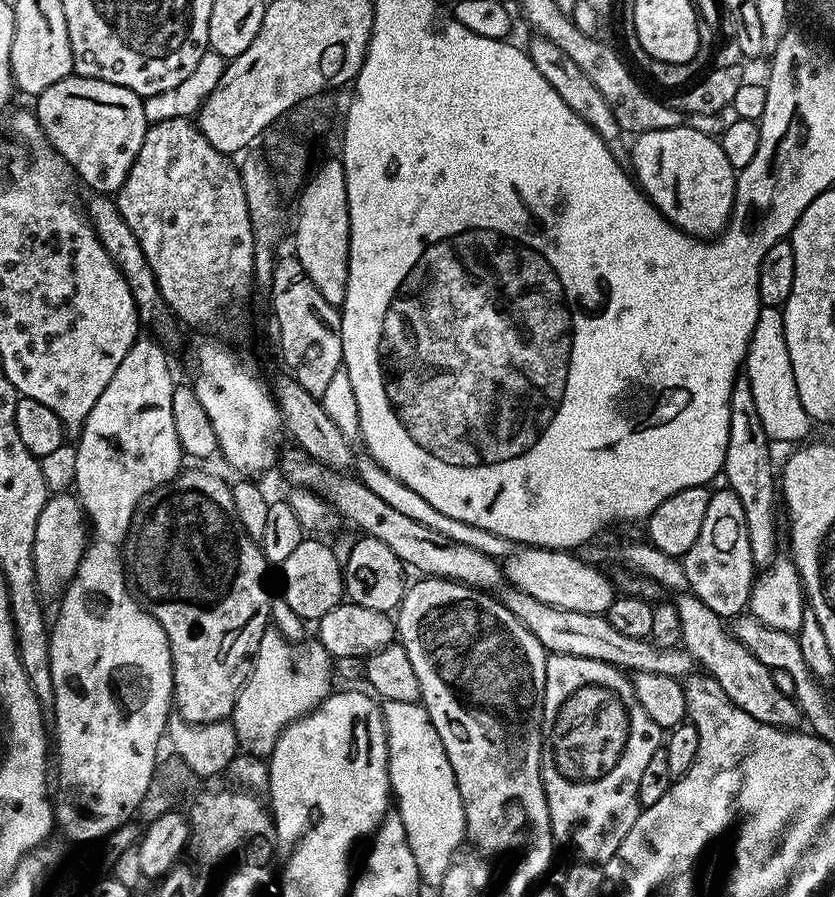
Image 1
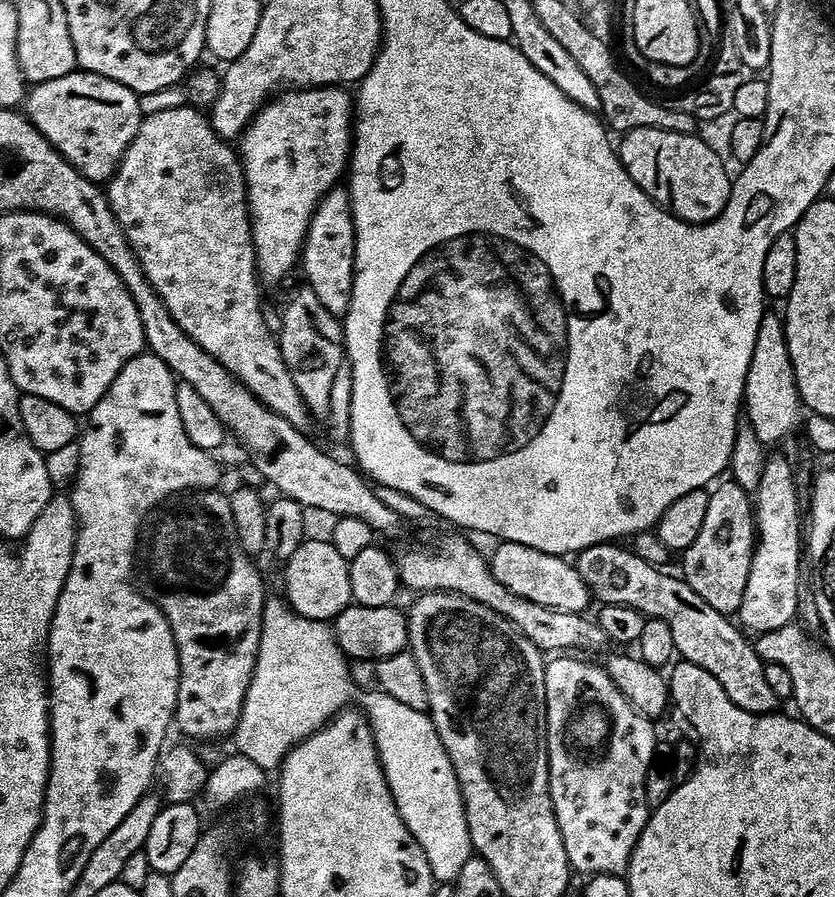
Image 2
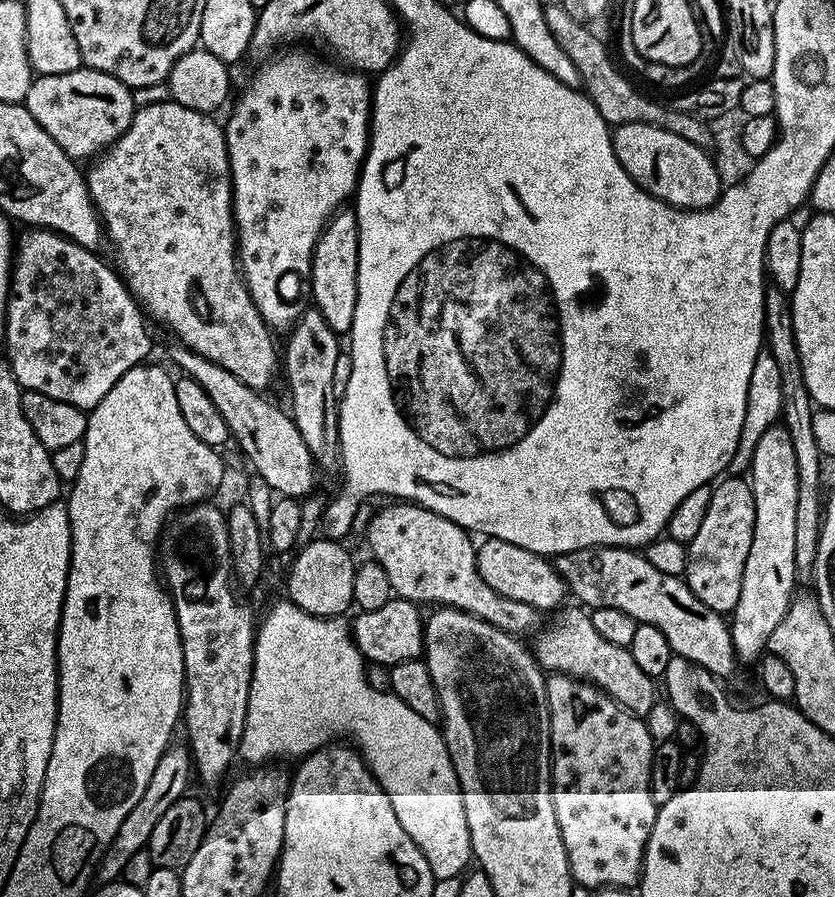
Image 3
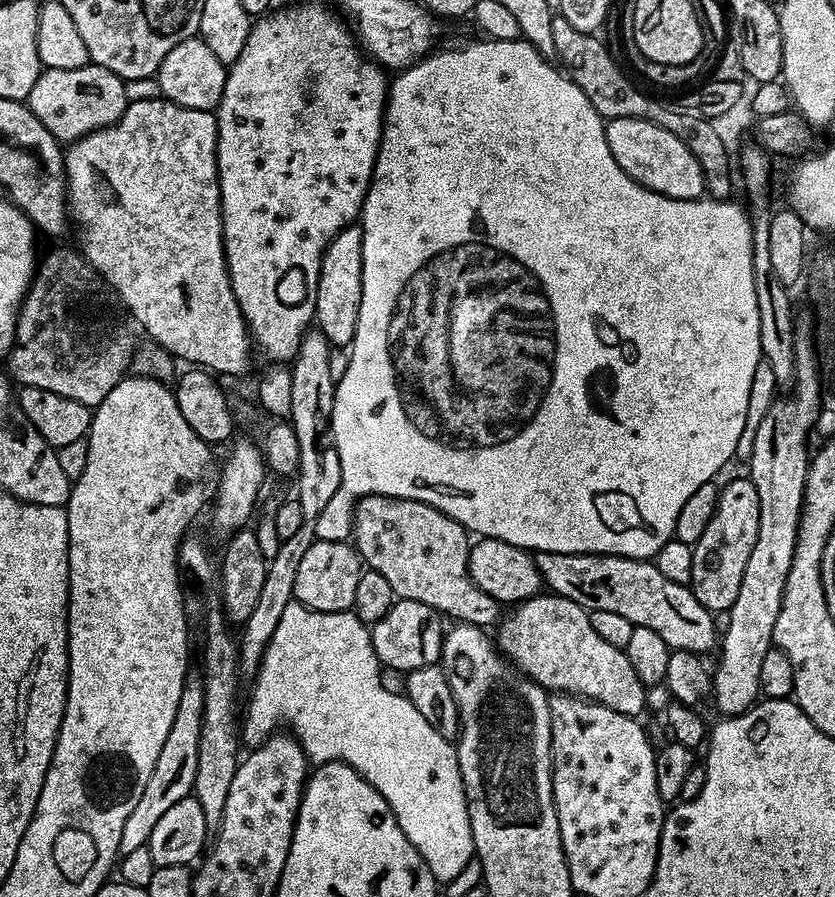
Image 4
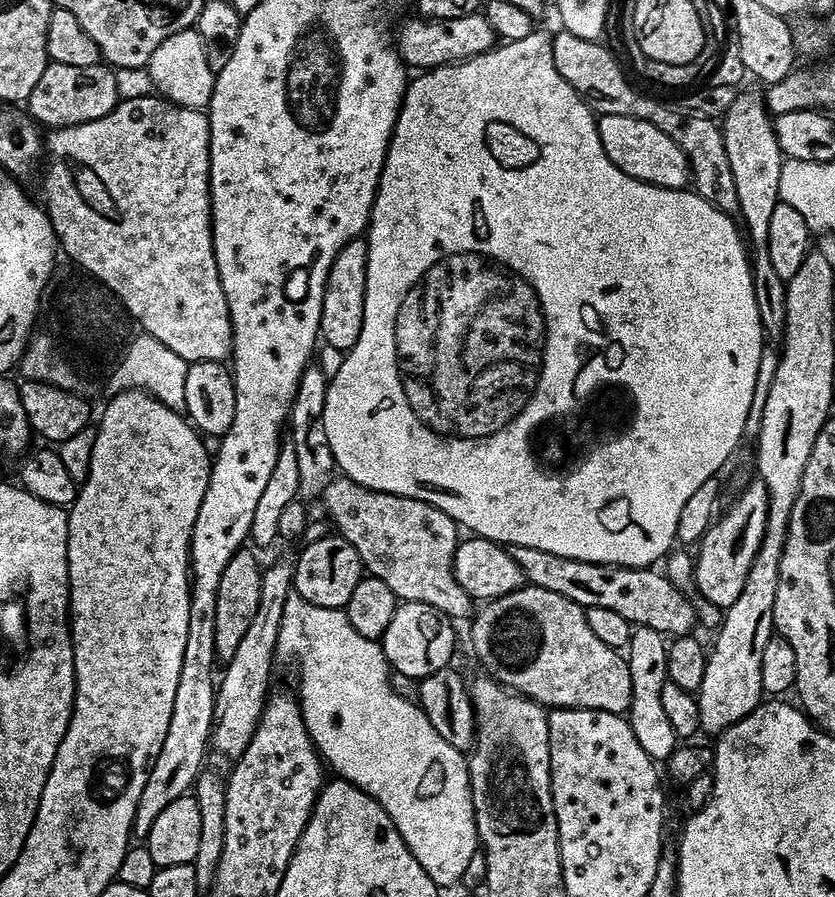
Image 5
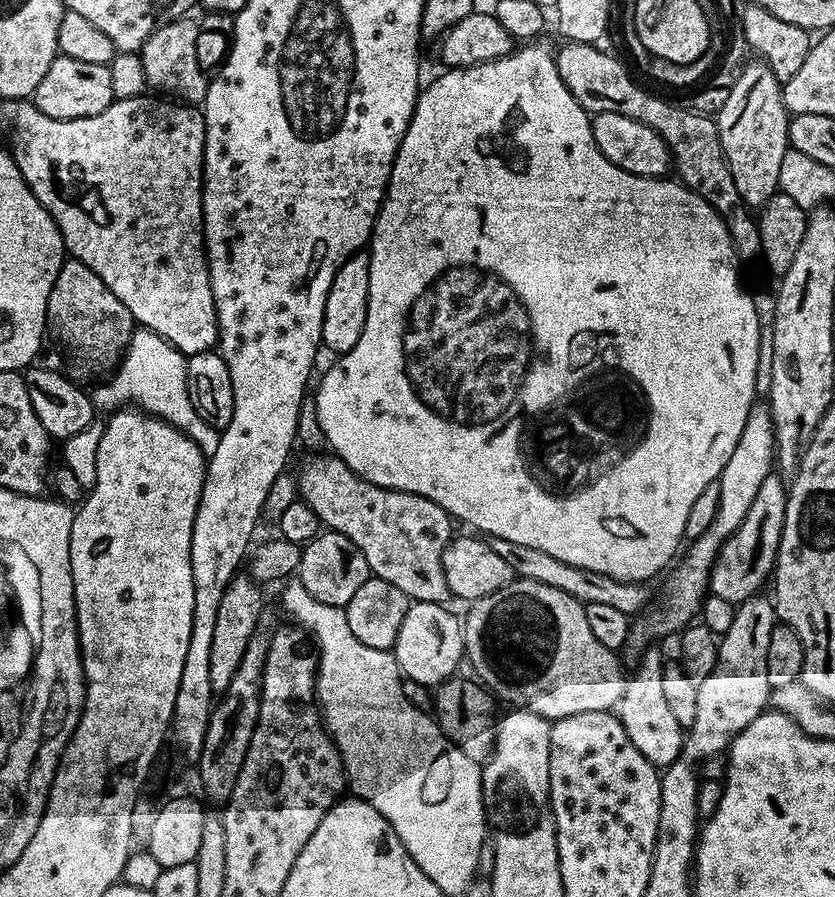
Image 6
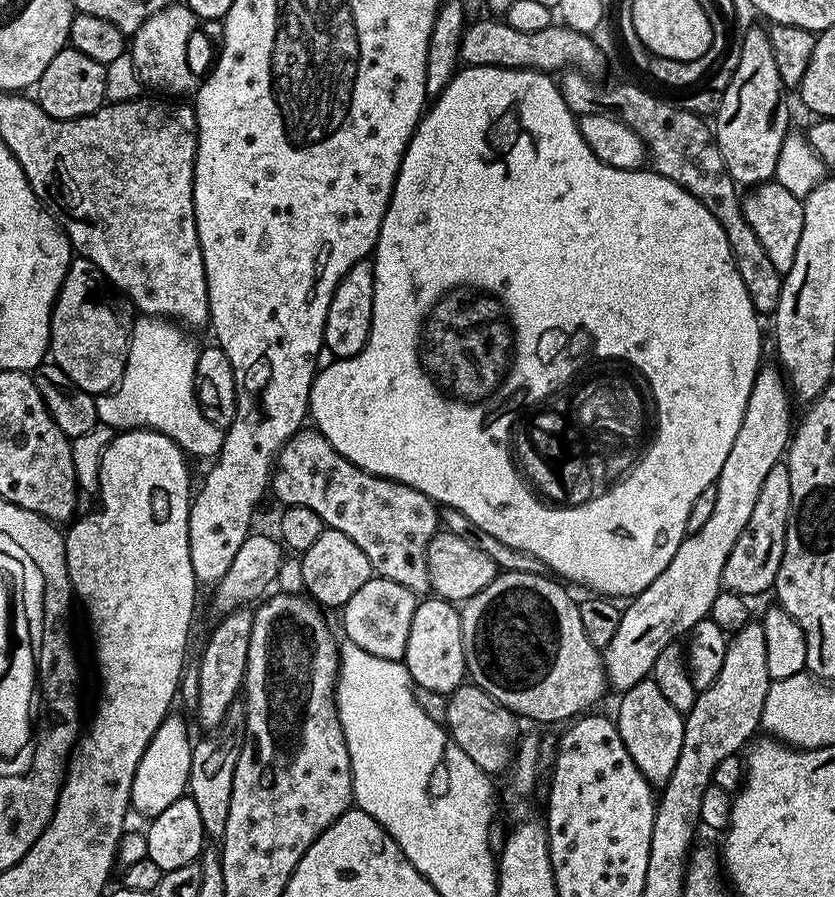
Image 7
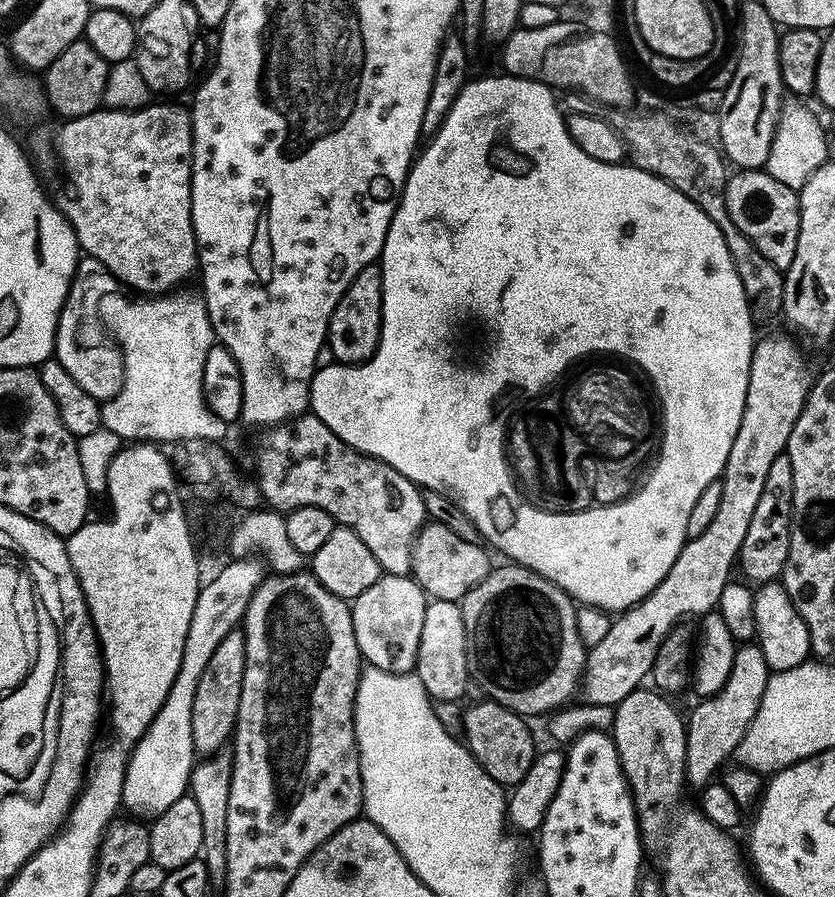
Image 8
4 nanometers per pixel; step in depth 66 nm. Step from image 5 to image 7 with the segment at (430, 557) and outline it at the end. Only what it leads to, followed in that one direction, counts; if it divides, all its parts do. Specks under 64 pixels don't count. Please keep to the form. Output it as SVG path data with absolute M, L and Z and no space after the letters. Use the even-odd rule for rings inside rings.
M315 430L295 432L284 444L276 458L270 488L276 491L281 505L306 506L325 526L346 534L366 554L379 579L398 582L398 586L417 594L431 589L428 547L438 531L438 508L426 494L354 466Z

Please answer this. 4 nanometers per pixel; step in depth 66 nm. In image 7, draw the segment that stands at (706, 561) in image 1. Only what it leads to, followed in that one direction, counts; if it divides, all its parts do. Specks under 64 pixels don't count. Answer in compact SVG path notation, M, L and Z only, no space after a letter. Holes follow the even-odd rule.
M781 462L770 469L770 474L766 474L766 482L762 482L762 494L758 494L758 503L750 513L750 522L746 522L746 530L738 534L738 542L734 542L730 558L726 558L721 585L727 591L753 598L752 596L760 596L767 588L769 591L775 585L778 566L784 553L789 514L790 470L787 463Z

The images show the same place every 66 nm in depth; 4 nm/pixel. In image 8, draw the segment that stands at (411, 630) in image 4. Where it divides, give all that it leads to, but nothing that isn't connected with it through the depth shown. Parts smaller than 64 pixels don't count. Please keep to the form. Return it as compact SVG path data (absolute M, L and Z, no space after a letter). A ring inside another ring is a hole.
M429 599L426 618L422 618L422 634L418 642L414 675L420 679L433 701L459 701L462 697L460 695L470 685L466 658L466 622L462 622L462 610L457 601Z

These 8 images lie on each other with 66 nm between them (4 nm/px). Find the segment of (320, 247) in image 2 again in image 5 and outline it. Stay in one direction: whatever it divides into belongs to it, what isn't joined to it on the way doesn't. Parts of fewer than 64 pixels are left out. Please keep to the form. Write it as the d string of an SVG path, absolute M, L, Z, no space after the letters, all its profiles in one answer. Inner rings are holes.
M357 238L346 242L330 266L322 298L322 318L319 339L347 353L362 334L362 318L366 306L366 270L368 269L368 241Z

